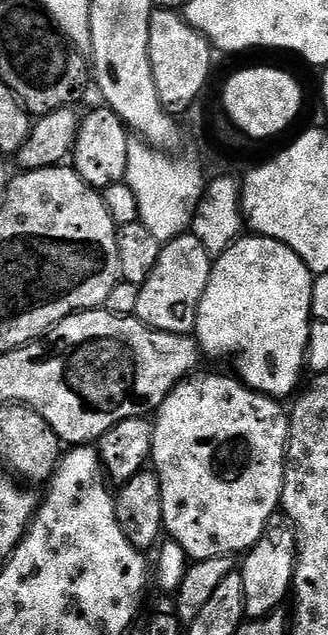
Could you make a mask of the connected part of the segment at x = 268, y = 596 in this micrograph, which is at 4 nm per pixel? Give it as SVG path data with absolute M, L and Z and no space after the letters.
M270 524L264 534L259 537L255 546L244 552L245 564L240 564L239 574L243 581L243 601L245 602L245 615L249 619L263 619L282 606L281 602L290 598L293 590L293 566L297 564L297 537L296 530L288 524Z

